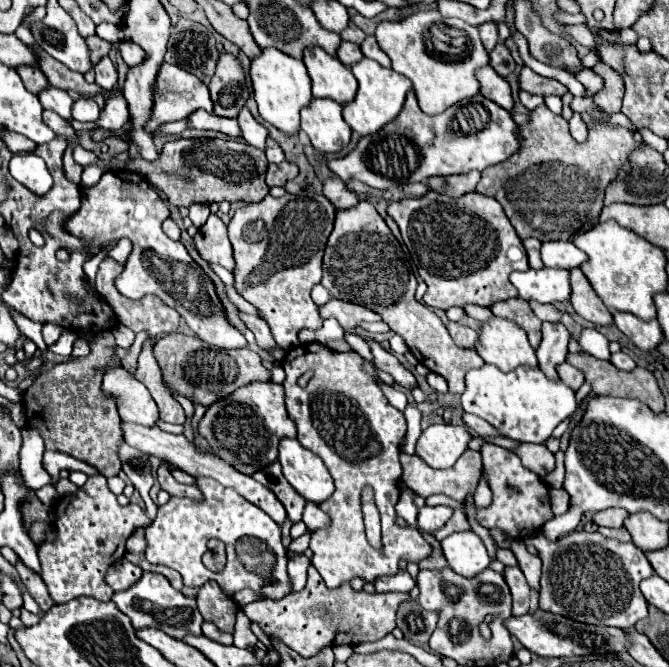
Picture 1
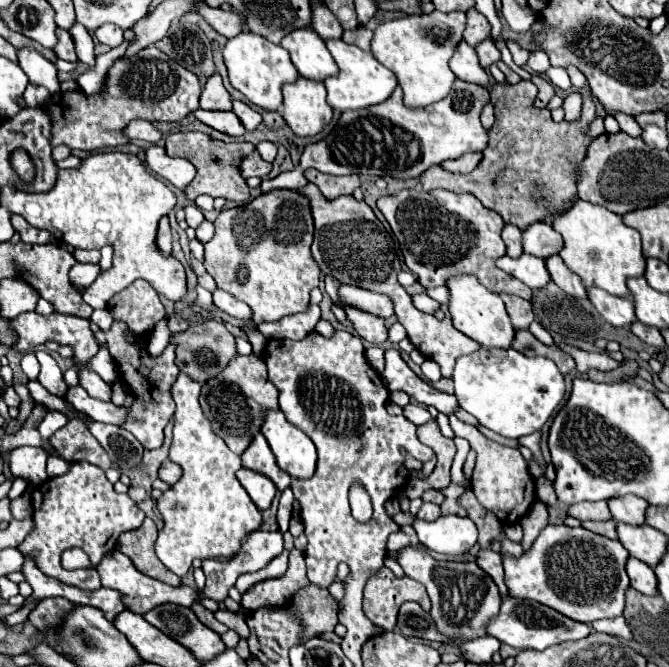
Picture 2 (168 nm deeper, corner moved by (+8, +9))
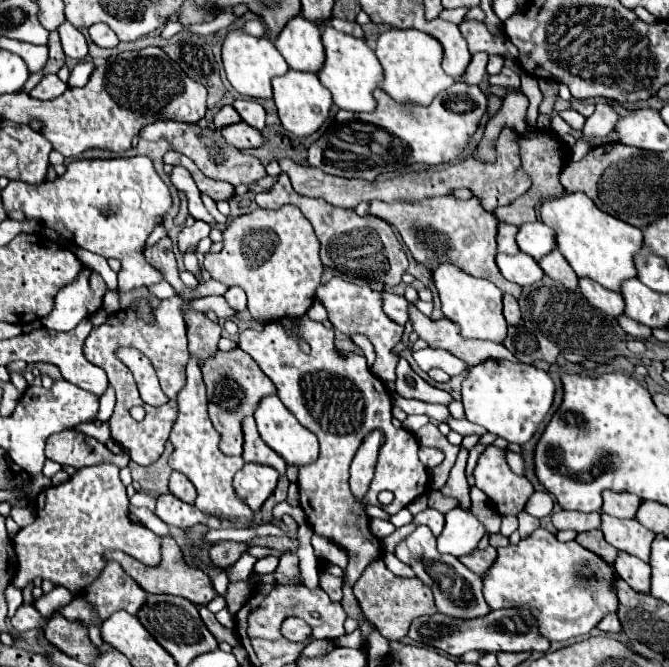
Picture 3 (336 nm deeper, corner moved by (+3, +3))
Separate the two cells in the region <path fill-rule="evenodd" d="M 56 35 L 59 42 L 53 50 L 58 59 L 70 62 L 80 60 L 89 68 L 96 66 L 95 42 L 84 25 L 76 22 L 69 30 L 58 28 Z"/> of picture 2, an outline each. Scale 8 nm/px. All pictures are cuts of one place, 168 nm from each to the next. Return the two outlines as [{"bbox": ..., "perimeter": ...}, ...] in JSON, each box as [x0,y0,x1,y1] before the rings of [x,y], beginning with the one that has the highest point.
[{"bbox":[69,22,97,68],"perimeter":[[[76,22],[69,30],[72,37],[75,38],[77,60],[82,61],[89,68],[96,66],[97,54],[95,52],[95,42],[89,29]]]},{"bbox":[53,28,77,62],"perimeter":[[[58,28],[56,35],[59,42],[53,50],[55,50],[58,59],[70,62],[77,61],[75,38],[72,37],[70,30]]]}]

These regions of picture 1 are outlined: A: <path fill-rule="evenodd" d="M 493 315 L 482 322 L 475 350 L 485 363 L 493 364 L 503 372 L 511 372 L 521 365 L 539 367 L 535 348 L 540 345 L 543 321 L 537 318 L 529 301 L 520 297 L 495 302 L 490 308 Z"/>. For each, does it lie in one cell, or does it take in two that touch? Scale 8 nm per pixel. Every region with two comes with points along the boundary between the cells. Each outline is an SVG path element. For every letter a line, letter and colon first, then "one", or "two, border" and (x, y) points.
A: two, border (493, 315), (510, 319), (516, 323), (525, 332), (527, 340), (534, 348)

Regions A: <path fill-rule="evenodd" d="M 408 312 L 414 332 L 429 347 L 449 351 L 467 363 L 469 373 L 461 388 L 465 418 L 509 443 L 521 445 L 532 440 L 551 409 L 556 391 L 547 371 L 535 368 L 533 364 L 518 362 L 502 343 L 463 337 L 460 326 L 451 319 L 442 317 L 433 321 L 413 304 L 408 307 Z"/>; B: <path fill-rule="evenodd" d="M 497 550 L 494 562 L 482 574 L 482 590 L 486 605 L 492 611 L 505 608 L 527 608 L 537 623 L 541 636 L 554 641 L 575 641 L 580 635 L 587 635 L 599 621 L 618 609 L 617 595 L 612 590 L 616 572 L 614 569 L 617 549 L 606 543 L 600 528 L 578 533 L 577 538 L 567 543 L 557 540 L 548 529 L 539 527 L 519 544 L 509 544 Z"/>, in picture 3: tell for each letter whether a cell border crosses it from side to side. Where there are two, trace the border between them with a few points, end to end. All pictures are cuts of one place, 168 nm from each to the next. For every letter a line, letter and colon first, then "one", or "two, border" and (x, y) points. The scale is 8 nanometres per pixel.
A: two, border (517, 362), (506, 359), (487, 358), (482, 362), (474, 364), (468, 370)
B: two, border (573, 540), (587, 547), (613, 566)

